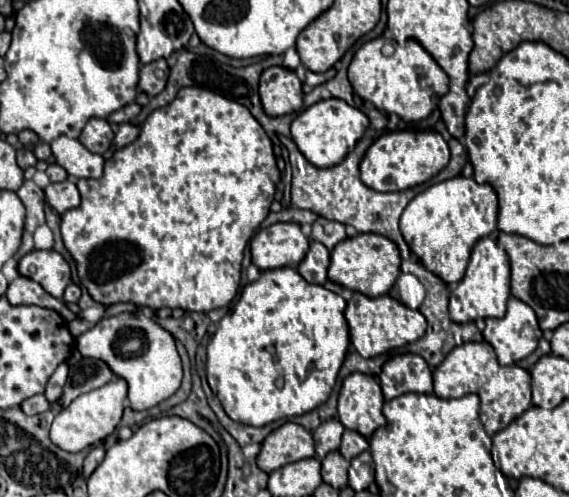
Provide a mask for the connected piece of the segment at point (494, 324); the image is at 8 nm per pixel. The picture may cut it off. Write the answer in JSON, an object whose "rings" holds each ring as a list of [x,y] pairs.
{"rings":[[[511,298],[503,318],[487,318],[485,340],[495,348],[499,364],[509,366],[527,358],[541,338],[535,312],[521,300]]]}

